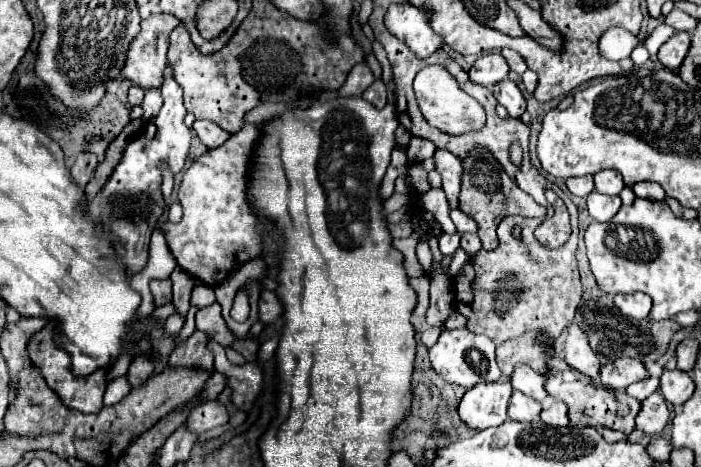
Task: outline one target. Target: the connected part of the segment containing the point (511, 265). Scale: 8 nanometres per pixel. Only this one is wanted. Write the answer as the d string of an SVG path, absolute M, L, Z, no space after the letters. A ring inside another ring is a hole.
M564 197L564 203L570 211L572 221L572 237L566 241L566 245L562 245L560 249L542 247L534 237L538 219L530 217L502 219L497 228L498 249L480 251L472 259L472 263L466 263L464 267L462 277L466 279L466 283L472 285L472 295L468 297L470 309L460 309L460 279L456 281L456 311L460 311L468 319L466 327L472 333L482 333L494 341L496 363L506 377L512 373L516 363L526 363L534 371L546 375L546 353L542 347L538 347L536 333L546 331L546 335L552 341L556 341L560 331L572 321L576 307L580 303L582 285L574 259L578 241L578 209L568 197ZM514 225L522 227L522 243L518 243L510 235L510 229ZM528 253L532 253L536 265L528 257Z

